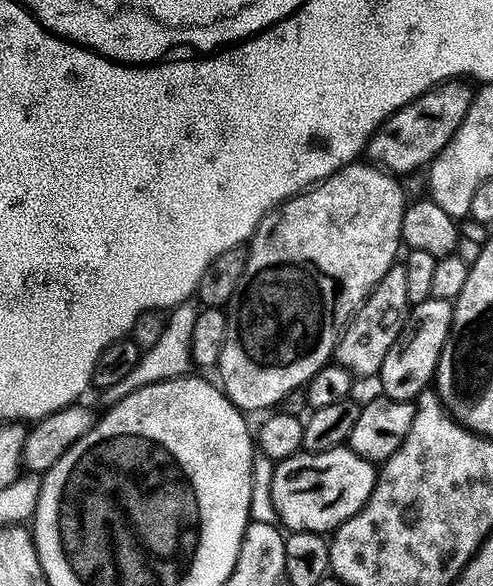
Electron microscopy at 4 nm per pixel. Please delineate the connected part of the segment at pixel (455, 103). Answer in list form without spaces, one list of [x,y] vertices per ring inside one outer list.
[[[441,86],[396,113],[369,141],[366,150],[369,160],[400,177],[425,170],[451,143],[467,117],[470,92],[462,86]]]

